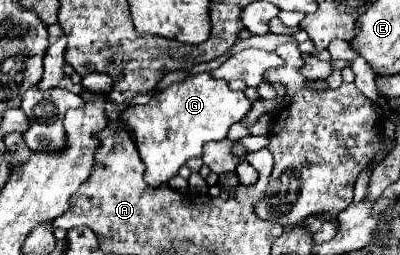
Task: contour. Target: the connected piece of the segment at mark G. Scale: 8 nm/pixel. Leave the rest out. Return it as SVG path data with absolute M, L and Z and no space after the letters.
M203 72L155 94L145 106L129 106L121 114L121 120L135 136L137 150L147 166L145 182L157 188L177 176L189 158L201 156L205 142L227 138L229 128L249 110L251 102L243 92L233 92L225 80L213 80L211 74Z

